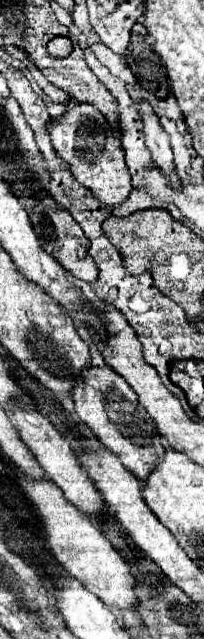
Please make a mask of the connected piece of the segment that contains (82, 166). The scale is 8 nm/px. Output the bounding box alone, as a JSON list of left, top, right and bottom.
[48,102,132,208]

